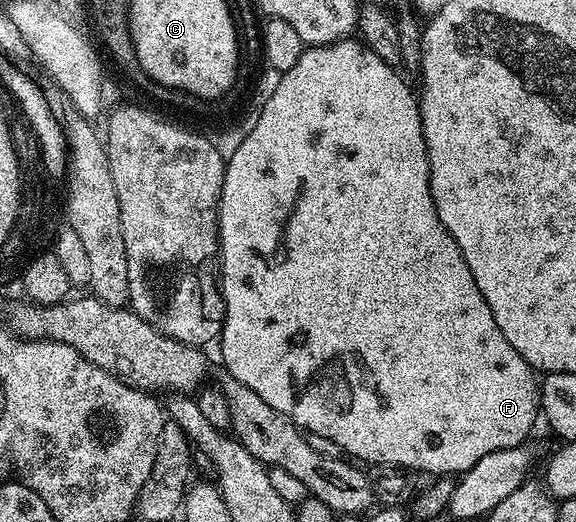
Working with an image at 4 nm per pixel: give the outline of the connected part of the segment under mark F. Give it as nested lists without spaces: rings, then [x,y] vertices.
[[[357,39],[305,47],[295,65],[282,72],[279,88],[261,108],[259,123],[255,123],[251,135],[226,160],[221,202],[217,205],[219,284],[221,298],[225,300],[225,321],[219,338],[221,361],[225,364],[224,372],[251,387],[263,403],[271,403],[275,411],[292,419],[298,429],[331,439],[342,454],[366,466],[460,475],[475,467],[483,455],[491,455],[491,451],[526,444],[525,436],[532,431],[537,417],[539,421],[539,381],[523,355],[499,331],[483,291],[475,287],[475,275],[471,275],[467,259],[463,259],[455,239],[439,219],[429,186],[419,97],[414,86],[412,89],[397,71]]]

